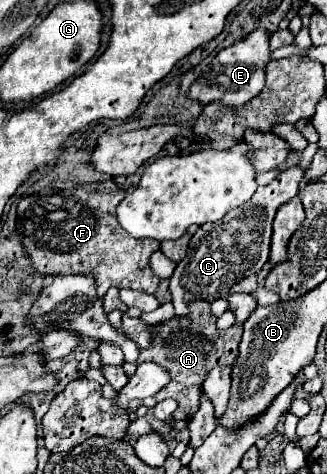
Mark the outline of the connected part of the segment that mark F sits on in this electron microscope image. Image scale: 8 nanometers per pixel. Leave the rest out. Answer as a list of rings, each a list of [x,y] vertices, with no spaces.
[[[93,183],[65,191],[49,187],[37,195],[23,197],[17,207],[17,231],[37,271],[43,275],[95,275],[97,293],[101,295],[105,295],[109,287],[155,293],[159,287],[159,277],[151,271],[149,259],[155,251],[159,251],[161,243],[157,239],[135,239],[119,227],[115,209],[123,197],[125,191],[115,183]]]

